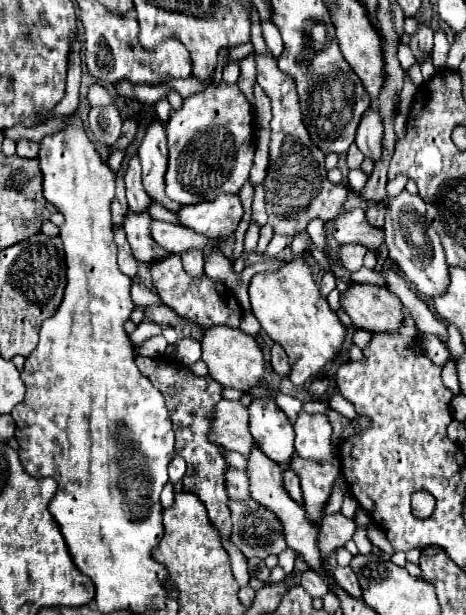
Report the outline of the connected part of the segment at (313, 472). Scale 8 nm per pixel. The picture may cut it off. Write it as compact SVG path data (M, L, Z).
M293 457L289 469L293 469L301 479L303 507L307 519L319 525L323 517L323 507L327 505L327 497L331 495L333 483L339 477L339 467L333 463L315 463L311 459Z

